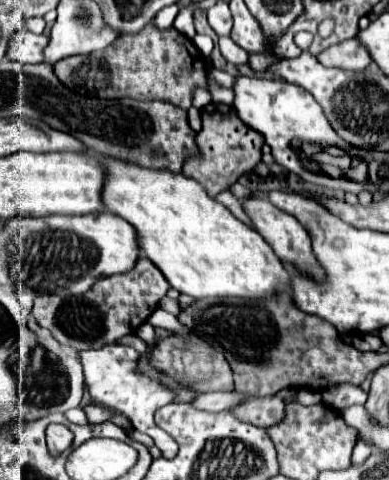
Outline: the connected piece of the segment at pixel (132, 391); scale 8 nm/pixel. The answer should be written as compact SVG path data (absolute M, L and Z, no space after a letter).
M107 344L99 350L85 350L79 352L79 360L83 366L83 374L87 380L87 388L89 394L93 398L93 402L119 410L121 414L125 414L133 428L149 434L157 448L163 452L163 458L175 458L177 456L177 444L171 442L169 434L163 432L155 422L153 422L153 414L157 408L173 402L173 392L167 390L165 386L161 386L159 382L153 382L149 378L145 378L143 374L137 372L137 360L139 360L139 352L135 352L131 346L123 346L123 344Z

